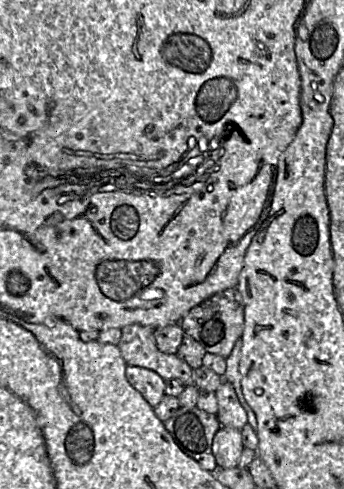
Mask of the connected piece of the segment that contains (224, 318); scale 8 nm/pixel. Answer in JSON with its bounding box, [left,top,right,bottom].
[179,287,244,358]

